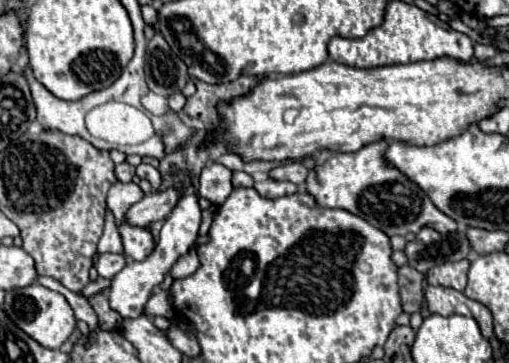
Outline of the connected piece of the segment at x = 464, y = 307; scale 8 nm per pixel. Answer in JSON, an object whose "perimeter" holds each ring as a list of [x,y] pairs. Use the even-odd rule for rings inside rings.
{"perimeter":[[[427,286],[425,288],[425,304],[431,314],[473,316],[477,320],[477,324],[481,326],[483,336],[485,338],[493,336],[491,312],[483,304],[467,298],[463,292],[457,292],[453,288],[445,288],[445,286]]]}

